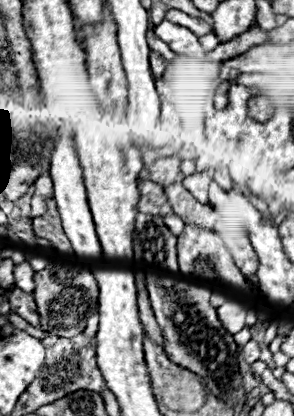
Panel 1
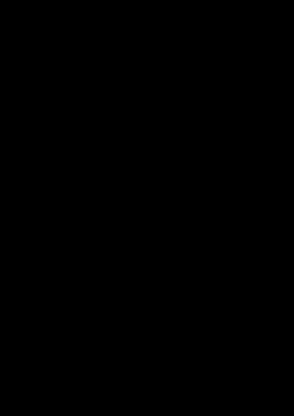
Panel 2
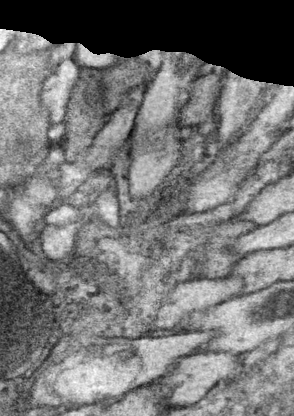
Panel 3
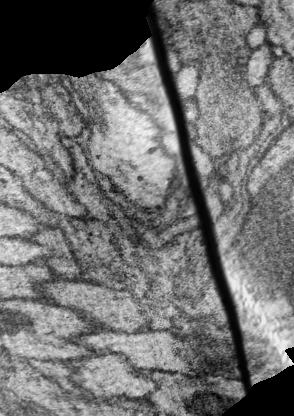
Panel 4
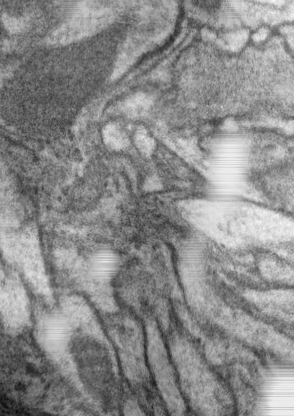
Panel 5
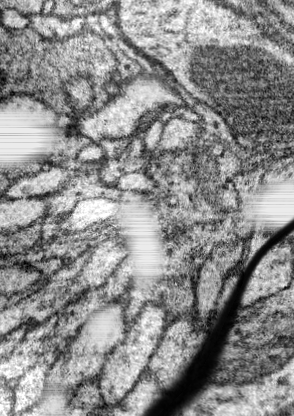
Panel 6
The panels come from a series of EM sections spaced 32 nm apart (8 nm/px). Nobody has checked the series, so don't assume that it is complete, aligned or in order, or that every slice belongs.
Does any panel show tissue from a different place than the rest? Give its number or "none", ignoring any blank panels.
1

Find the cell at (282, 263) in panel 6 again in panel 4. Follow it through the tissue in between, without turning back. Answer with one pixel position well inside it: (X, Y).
(106, 376)

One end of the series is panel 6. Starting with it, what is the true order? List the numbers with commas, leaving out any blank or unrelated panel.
6, 3, 5, 4

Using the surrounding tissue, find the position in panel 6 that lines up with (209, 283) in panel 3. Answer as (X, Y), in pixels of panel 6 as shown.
(198, 299)

